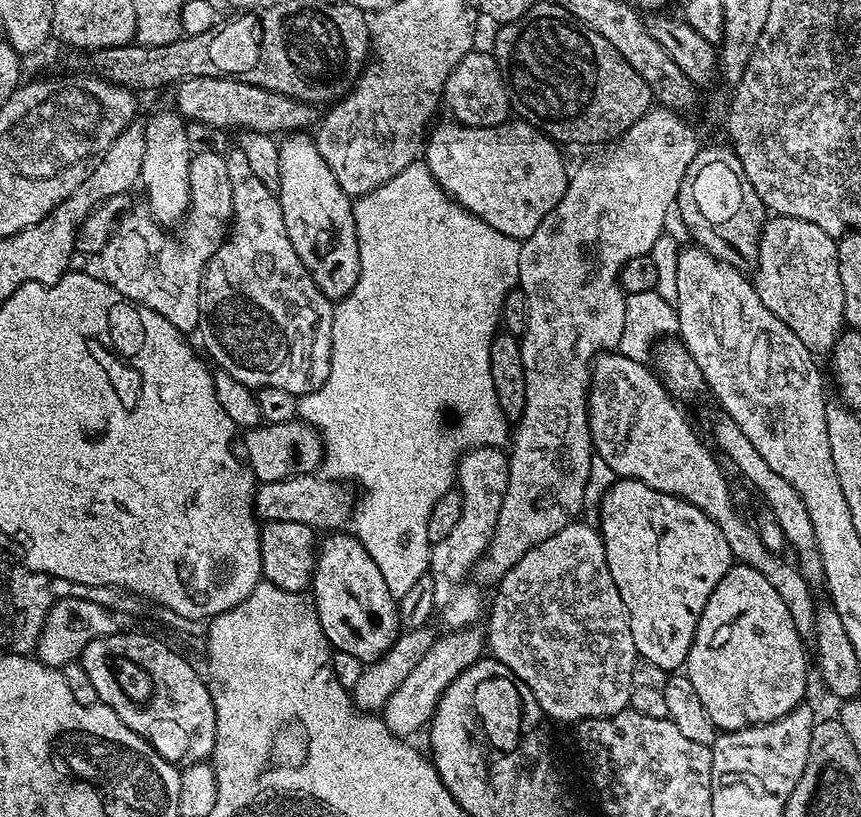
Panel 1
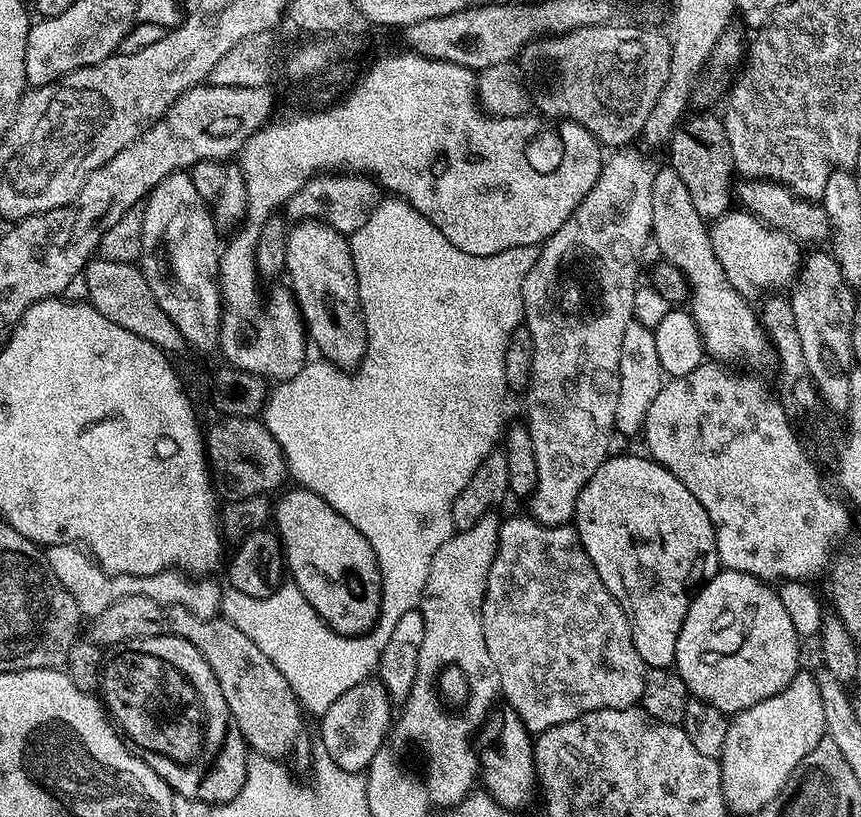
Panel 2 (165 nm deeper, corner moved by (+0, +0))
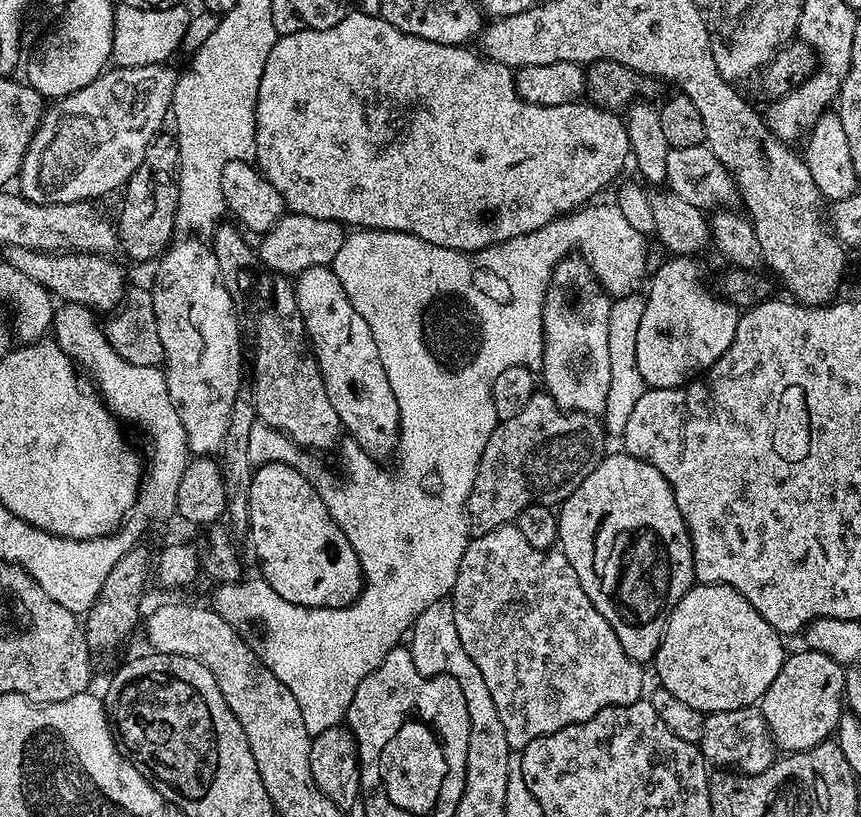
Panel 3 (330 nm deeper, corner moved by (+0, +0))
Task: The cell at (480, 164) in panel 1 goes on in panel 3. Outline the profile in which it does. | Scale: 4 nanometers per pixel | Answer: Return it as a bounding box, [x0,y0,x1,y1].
[255,12,630,252]

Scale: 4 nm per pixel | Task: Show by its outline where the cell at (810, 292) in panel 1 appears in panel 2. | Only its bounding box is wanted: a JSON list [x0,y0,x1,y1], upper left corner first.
[708,210,804,293]

